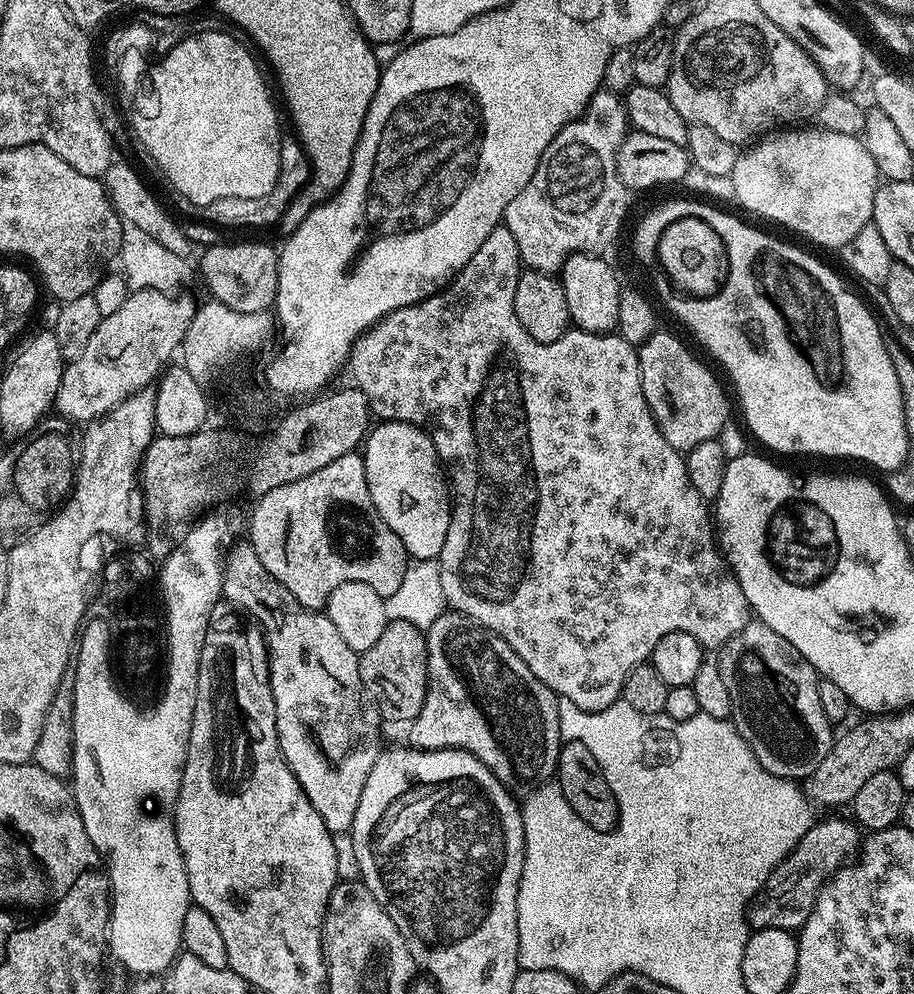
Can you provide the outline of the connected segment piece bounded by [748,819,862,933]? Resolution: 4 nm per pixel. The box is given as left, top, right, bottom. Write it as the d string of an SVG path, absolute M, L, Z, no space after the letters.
M851 819L848 820L824 820L821 824L819 821L806 830L800 845L769 874L764 881L764 888L752 901L748 909L748 923L753 929L777 928L795 933L803 928L825 884L862 847L861 829Z

